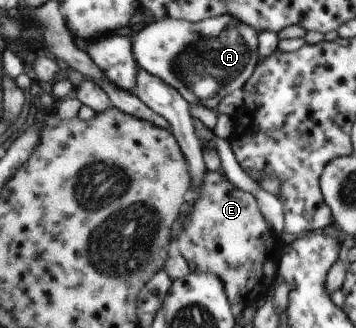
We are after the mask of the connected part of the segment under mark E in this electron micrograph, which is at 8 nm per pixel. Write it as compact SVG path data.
M207 170L194 205L175 244L192 273L212 273L222 285L235 311L271 295L278 273L280 249L256 198L234 186L225 175Z

